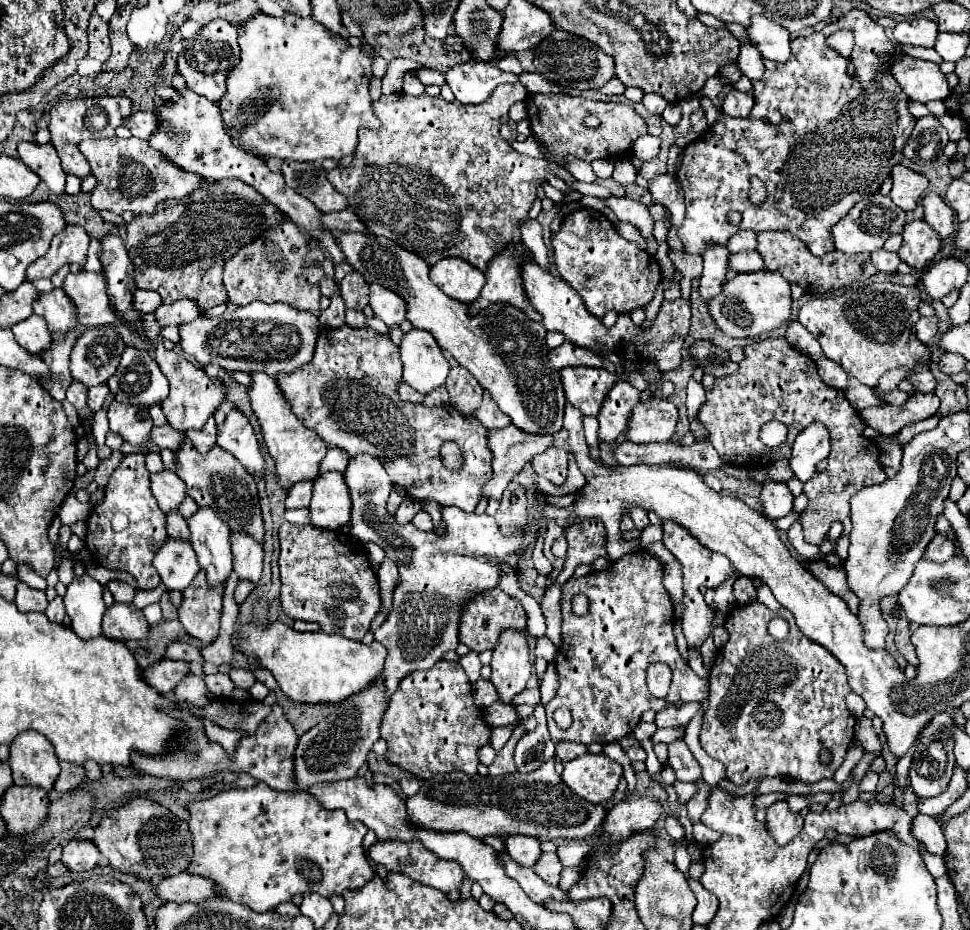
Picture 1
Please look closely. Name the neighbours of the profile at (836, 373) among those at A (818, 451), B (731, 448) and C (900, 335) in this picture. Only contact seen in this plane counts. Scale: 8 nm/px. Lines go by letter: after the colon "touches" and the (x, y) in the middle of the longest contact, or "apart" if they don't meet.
A: apart
B: touches (824, 381)
C: touches (837, 363)

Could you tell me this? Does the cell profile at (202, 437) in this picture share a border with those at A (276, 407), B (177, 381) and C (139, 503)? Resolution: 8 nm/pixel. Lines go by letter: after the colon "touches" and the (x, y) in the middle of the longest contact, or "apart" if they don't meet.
A: apart
B: touches (199, 428)
C: apart

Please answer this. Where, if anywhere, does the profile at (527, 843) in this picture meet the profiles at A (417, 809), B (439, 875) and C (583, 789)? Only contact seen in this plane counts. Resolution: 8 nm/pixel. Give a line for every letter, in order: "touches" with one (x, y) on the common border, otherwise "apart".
A: touches (523, 835)
B: apart
C: apart

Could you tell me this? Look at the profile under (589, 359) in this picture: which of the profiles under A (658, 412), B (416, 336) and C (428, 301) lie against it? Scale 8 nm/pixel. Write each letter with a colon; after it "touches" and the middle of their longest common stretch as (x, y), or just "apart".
A: apart
B: apart
C: touches (551, 362)

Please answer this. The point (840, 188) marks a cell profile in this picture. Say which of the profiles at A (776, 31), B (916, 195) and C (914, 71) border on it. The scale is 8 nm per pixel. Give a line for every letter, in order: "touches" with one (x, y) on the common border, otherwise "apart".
A: touches (782, 62)
B: touches (895, 166)
C: touches (896, 81)

